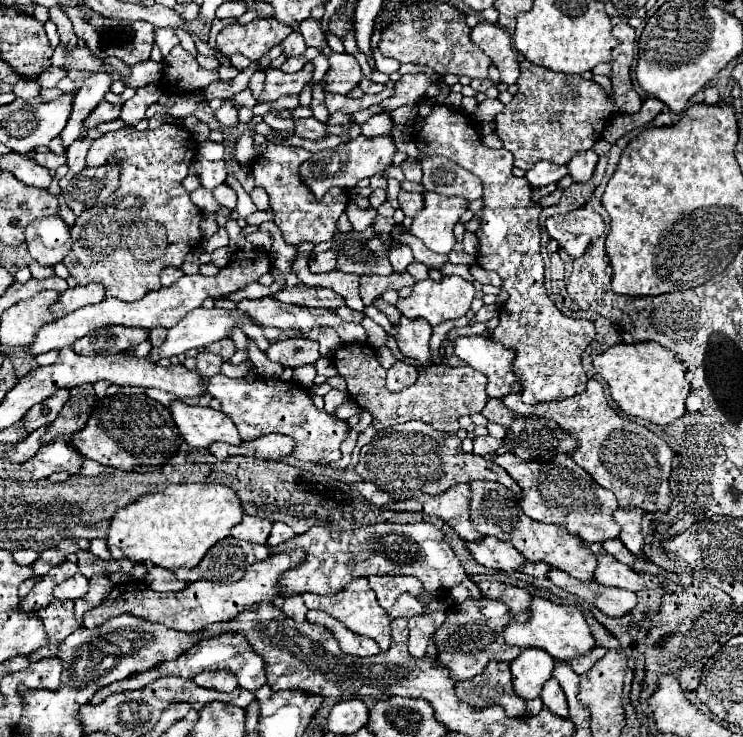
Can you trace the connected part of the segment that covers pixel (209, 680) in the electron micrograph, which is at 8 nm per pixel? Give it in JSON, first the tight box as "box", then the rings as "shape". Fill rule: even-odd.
{"box":[194,670,239,693],"shape":[[[228,670],[202,672],[194,678],[194,682],[200,687],[211,687],[216,691],[226,693],[236,690],[239,686],[234,674],[228,672]]]}

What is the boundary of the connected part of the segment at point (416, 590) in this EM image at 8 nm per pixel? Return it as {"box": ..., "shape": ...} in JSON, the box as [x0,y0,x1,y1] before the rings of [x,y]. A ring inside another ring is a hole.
{"box":[368,576,424,612],"shape":[[[370,576],[368,578],[372,590],[378,596],[378,604],[390,612],[394,600],[404,592],[418,596],[424,591],[419,580],[410,576]]]}

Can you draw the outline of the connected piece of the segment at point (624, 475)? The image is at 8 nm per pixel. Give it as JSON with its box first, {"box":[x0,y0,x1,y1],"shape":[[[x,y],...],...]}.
{"box":[500,380,672,512],"shape":[[[588,380],[588,388],[578,394],[578,396],[572,396],[568,400],[556,400],[556,402],[544,402],[544,404],[524,404],[520,394],[518,392],[512,392],[504,398],[500,398],[500,402],[514,412],[514,416],[540,416],[540,418],[548,418],[548,420],[554,420],[566,434],[570,434],[578,446],[574,450],[574,462],[578,466],[582,466],[600,486],[604,488],[610,488],[614,492],[614,496],[618,498],[620,506],[622,508],[642,508],[646,512],[666,512],[672,504],[672,492],[670,492],[670,486],[668,486],[668,476],[670,476],[670,462],[672,462],[672,450],[668,448],[668,444],[656,436],[654,432],[650,432],[648,428],[616,414],[606,398],[604,398],[604,388],[600,382],[596,380]]]}

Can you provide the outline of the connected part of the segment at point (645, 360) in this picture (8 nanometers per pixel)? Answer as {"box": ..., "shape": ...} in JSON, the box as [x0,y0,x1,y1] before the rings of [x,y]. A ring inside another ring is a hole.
{"box":[594,342,690,426],"shape":[[[656,342],[616,344],[594,358],[596,372],[608,382],[614,402],[628,416],[640,416],[648,422],[666,426],[686,414],[686,396],[690,386],[684,378],[684,368],[676,360],[676,354]]]}

